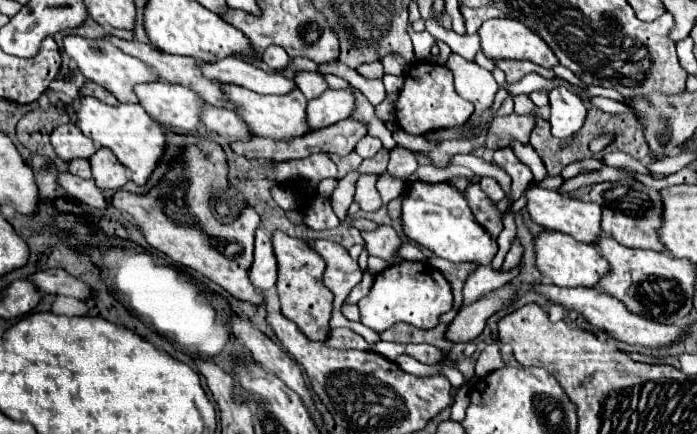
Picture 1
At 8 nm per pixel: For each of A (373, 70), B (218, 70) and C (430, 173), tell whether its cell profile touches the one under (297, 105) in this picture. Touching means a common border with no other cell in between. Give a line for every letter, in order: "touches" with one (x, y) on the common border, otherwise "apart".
A: apart
B: touches (256, 91)
C: apart

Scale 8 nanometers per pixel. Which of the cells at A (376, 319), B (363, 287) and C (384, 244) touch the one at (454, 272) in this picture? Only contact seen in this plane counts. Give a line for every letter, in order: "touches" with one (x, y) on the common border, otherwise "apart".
A: touches (446, 279)
B: apart
C: apart

